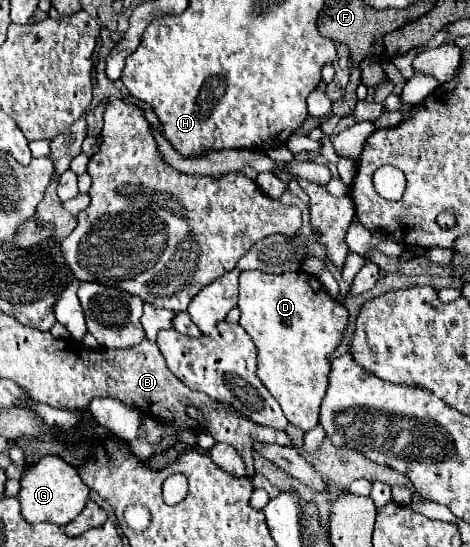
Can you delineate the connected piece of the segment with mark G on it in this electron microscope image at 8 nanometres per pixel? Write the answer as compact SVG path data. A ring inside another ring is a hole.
M47 455L37 465L25 469L21 477L21 491L19 491L19 503L21 503L21 515L27 523L55 523L59 527L65 527L71 523L85 507L89 487L81 481L75 467L65 463L61 457Z

